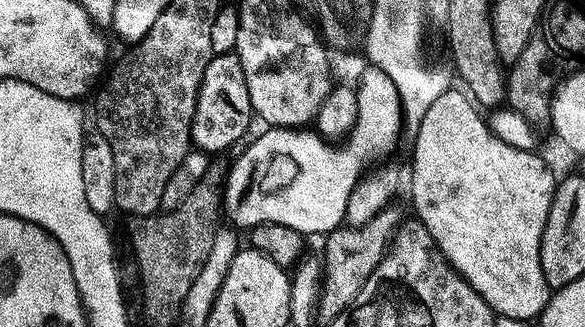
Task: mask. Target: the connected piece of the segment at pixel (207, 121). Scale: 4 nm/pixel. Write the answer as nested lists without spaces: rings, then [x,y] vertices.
[[[237,53],[215,56],[212,64],[208,64],[208,72],[204,72],[204,84],[196,104],[196,120],[192,124],[193,149],[209,156],[222,154],[245,140],[253,122],[256,122],[256,115],[252,96],[248,96],[248,80]]]

